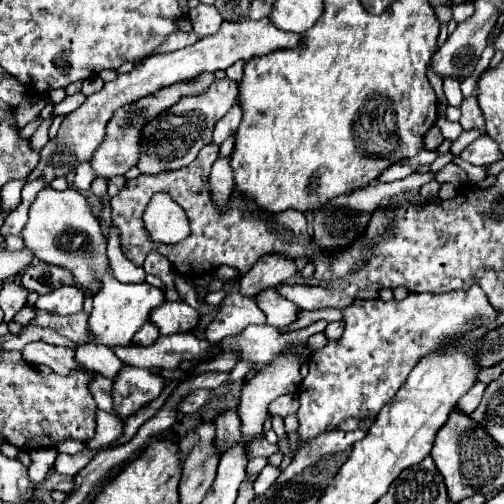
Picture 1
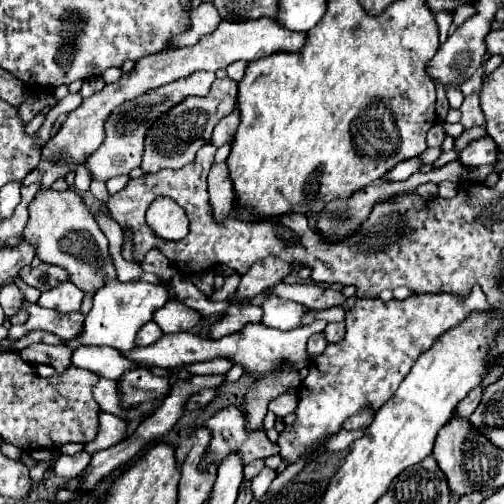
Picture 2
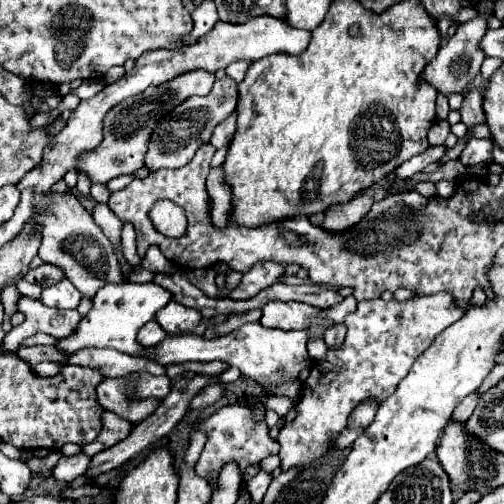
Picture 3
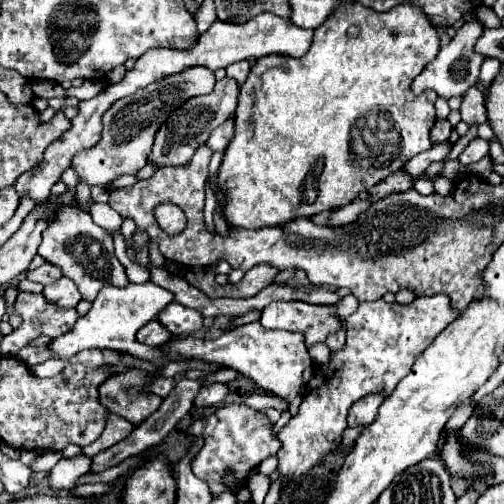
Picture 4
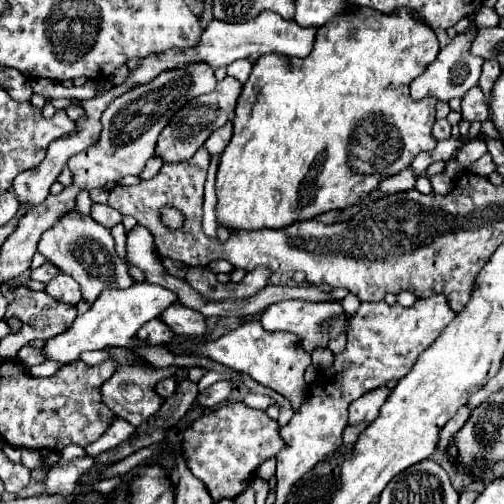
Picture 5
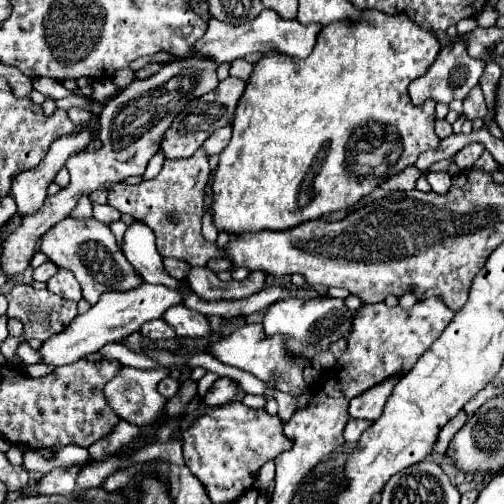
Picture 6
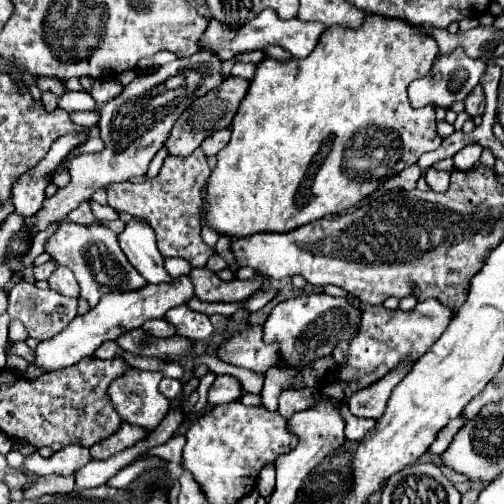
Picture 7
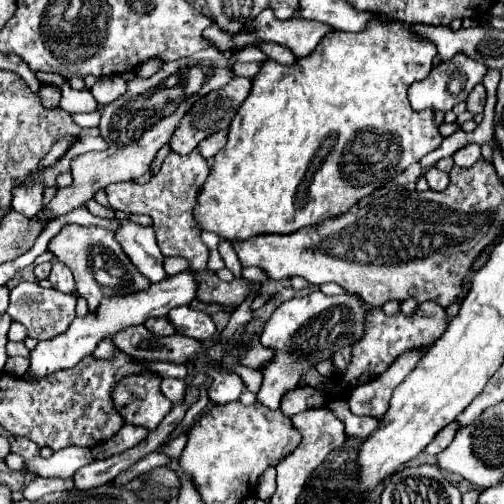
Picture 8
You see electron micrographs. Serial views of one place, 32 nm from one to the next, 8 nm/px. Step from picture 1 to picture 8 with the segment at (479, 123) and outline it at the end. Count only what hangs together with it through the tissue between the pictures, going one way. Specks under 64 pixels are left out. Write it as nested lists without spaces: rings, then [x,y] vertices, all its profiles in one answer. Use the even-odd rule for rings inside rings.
[[[478,84],[478,86],[470,92],[470,96],[468,96],[468,100],[466,100],[466,106],[468,106],[468,110],[470,110],[472,114],[480,114],[480,112],[484,110],[484,102],[486,102],[486,88],[484,88],[484,84]]]

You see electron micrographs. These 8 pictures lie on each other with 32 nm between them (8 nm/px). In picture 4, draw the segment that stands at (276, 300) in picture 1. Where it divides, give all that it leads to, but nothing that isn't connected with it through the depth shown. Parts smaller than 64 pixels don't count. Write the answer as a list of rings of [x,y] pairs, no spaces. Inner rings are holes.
[[[276,302],[264,308],[260,324],[268,330],[288,330],[304,334],[306,348],[326,342],[328,334],[336,334],[344,328],[344,322],[336,316],[336,306],[318,306],[308,302]]]

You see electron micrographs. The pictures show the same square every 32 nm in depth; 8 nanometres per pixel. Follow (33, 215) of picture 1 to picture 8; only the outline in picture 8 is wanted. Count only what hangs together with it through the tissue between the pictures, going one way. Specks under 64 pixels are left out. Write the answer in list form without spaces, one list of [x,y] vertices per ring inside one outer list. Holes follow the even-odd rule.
[[[68,224],[50,240],[48,250],[52,250],[58,260],[68,264],[76,280],[76,290],[82,298],[86,298],[90,312],[98,310],[100,300],[104,296],[124,296],[132,292],[142,292],[152,284],[144,274],[140,274],[140,270],[130,262],[130,258],[124,256],[124,250],[114,240],[112,230]]]

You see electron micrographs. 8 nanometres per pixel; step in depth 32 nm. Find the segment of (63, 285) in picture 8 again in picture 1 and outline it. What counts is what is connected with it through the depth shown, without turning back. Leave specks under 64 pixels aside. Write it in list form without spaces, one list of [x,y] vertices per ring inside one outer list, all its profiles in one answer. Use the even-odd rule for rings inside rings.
[[[60,286],[48,294],[42,294],[36,302],[36,306],[40,310],[48,310],[48,312],[56,312],[56,314],[76,314],[82,310],[82,302],[84,302],[84,294],[80,288],[74,286]]]

